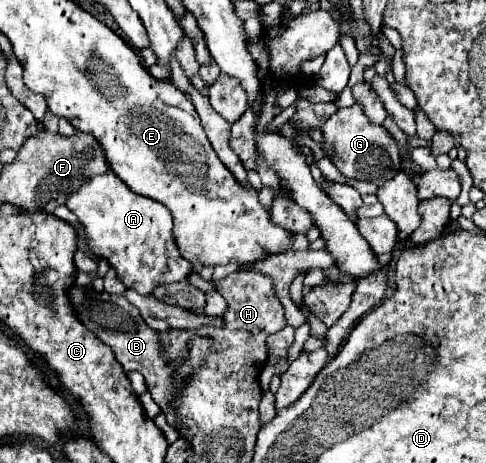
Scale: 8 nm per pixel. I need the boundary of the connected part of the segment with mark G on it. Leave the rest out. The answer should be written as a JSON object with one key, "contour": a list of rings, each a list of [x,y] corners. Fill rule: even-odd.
{"contour":[[[352,105],[344,111],[336,111],[334,117],[330,117],[322,125],[322,151],[324,157],[330,159],[338,171],[346,179],[358,179],[358,181],[370,181],[376,185],[382,185],[390,181],[400,171],[400,153],[394,137],[386,129],[378,129],[366,121],[366,115],[358,105]]]}

